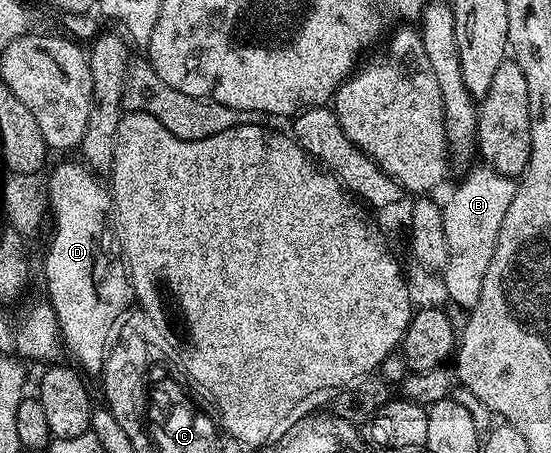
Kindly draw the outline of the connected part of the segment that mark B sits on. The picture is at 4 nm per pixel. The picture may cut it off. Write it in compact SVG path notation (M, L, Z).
M474 164L465 171L462 183L450 194L450 199L442 206L444 240L448 242L448 260L441 277L447 288L451 303L472 308L480 300L480 288L484 272L494 255L498 233L504 220L504 212L512 202L516 189L513 177L506 177L489 164Z

